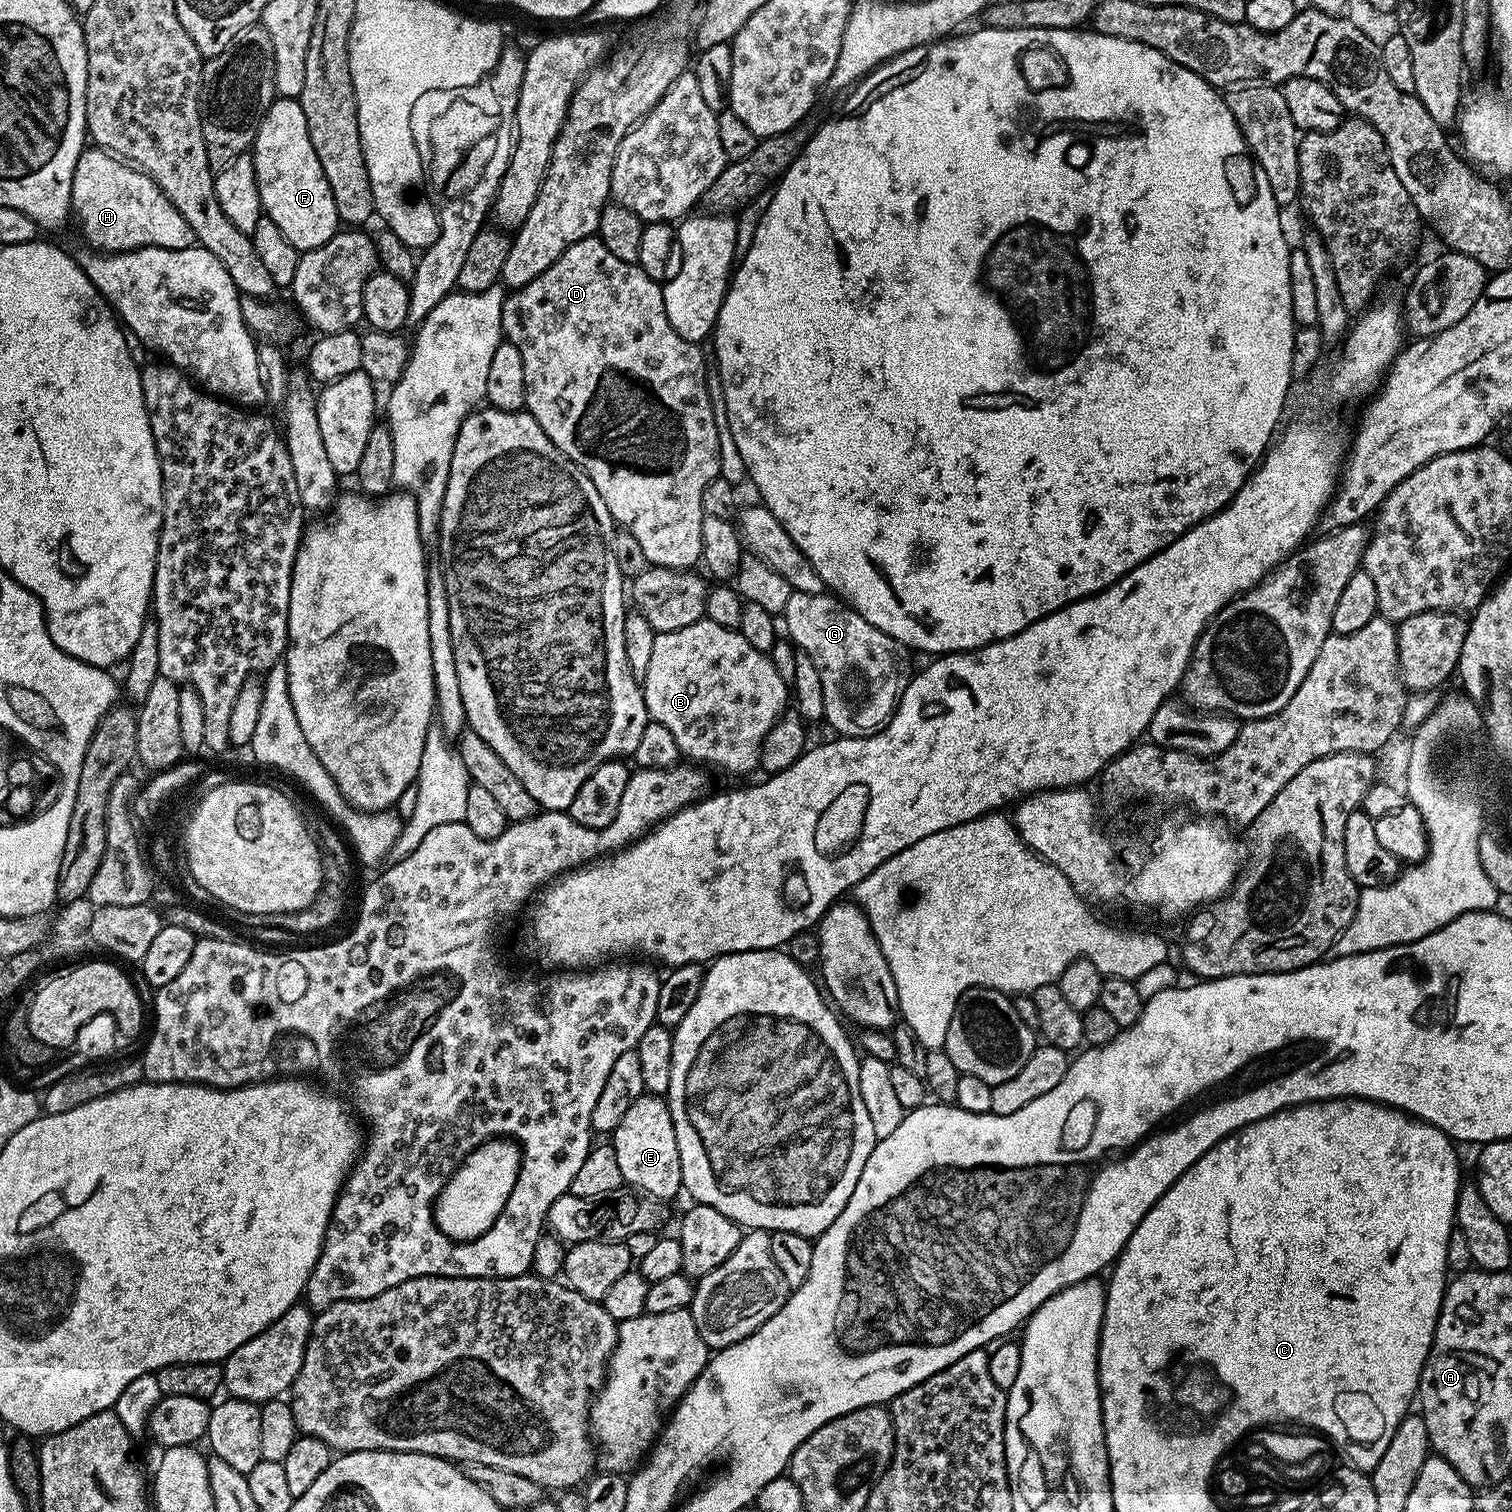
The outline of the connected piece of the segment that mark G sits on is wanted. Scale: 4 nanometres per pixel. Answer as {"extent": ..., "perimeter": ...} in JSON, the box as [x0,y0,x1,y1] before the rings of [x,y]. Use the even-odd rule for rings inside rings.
{"extent":[782,591,909,736],"perimeter":[[[793,591],[790,594],[790,602],[786,602],[784,607],[782,624],[783,627],[784,624],[788,627],[787,639],[799,651],[810,654],[818,675],[822,677],[824,720],[836,731],[833,733],[840,736],[870,736],[873,732],[881,731],[896,711],[896,703],[900,701],[900,696],[908,685],[909,649],[897,644],[894,638],[890,638],[882,630],[870,626],[866,618],[859,616],[843,600],[824,592],[806,594]]]}

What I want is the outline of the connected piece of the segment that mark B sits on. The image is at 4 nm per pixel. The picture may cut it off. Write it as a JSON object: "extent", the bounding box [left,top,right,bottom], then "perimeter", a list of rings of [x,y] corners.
{"extent":[642,618,790,776],"perimeter":[[[706,618],[690,626],[682,626],[682,630],[657,632],[654,638],[654,650],[650,653],[650,666],[644,675],[642,687],[649,717],[655,723],[666,726],[670,734],[674,734],[674,742],[678,742],[678,750],[685,761],[697,766],[707,766],[709,769],[710,767],[725,768],[732,776],[744,776],[747,772],[757,771],[760,768],[760,748],[764,745],[764,739],[770,734],[776,720],[784,715],[790,704],[789,681],[784,680],[782,674],[778,674],[771,655],[754,650],[754,646],[750,646],[750,642],[746,642],[746,638],[742,638],[742,634],[737,629],[718,626],[718,622],[710,622]]]}

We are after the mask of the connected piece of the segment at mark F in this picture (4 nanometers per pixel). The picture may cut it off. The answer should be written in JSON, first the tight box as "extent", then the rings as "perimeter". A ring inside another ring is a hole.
{"extent":[250,99,341,253],"perimeter":[[[299,99],[273,100],[258,126],[250,155],[254,162],[254,174],[263,215],[268,216],[270,222],[274,222],[278,230],[282,230],[282,234],[286,234],[290,246],[294,246],[301,253],[330,242],[330,238],[334,238],[341,227],[338,206],[334,206],[334,194],[330,194],[330,182],[326,182],[326,174],[322,174],[322,162],[318,162],[318,154],[314,154],[314,142],[310,142],[310,126],[306,126],[306,114],[302,114]]]}

